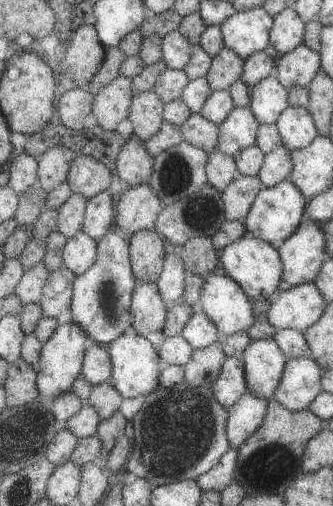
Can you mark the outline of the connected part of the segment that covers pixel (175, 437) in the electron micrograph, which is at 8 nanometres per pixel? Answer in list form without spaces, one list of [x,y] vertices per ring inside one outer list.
[[[183,380],[170,388],[157,386],[145,396],[139,408],[135,408],[131,418],[133,440],[128,458],[123,464],[122,477],[144,478],[151,489],[170,482],[194,481],[197,476],[212,468],[220,456],[229,449],[225,435],[226,419],[227,409],[216,402],[210,388],[191,387]]]

